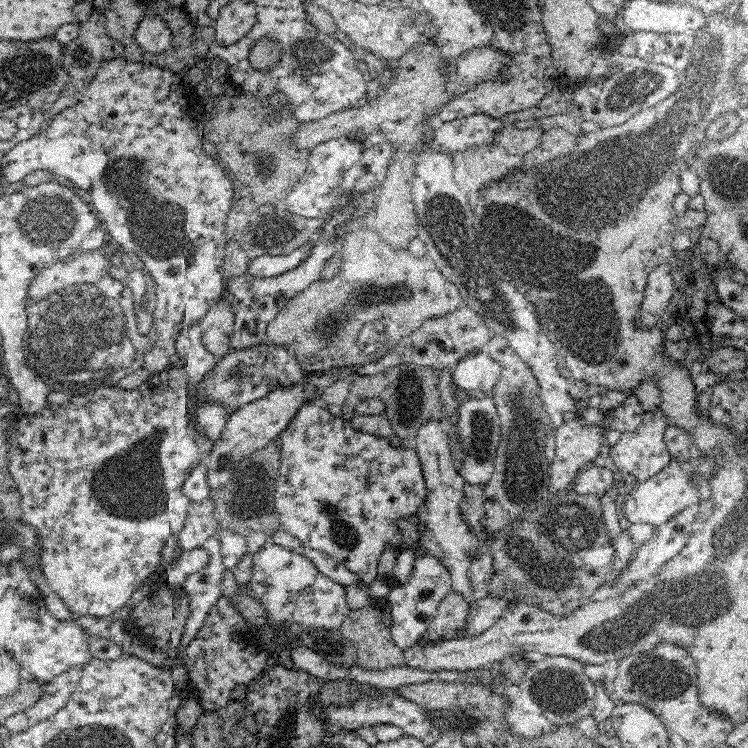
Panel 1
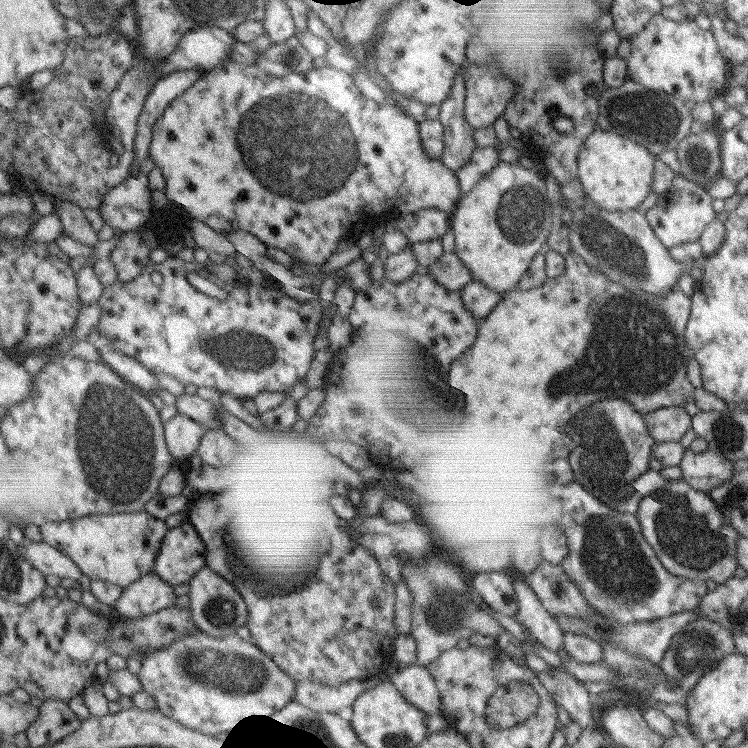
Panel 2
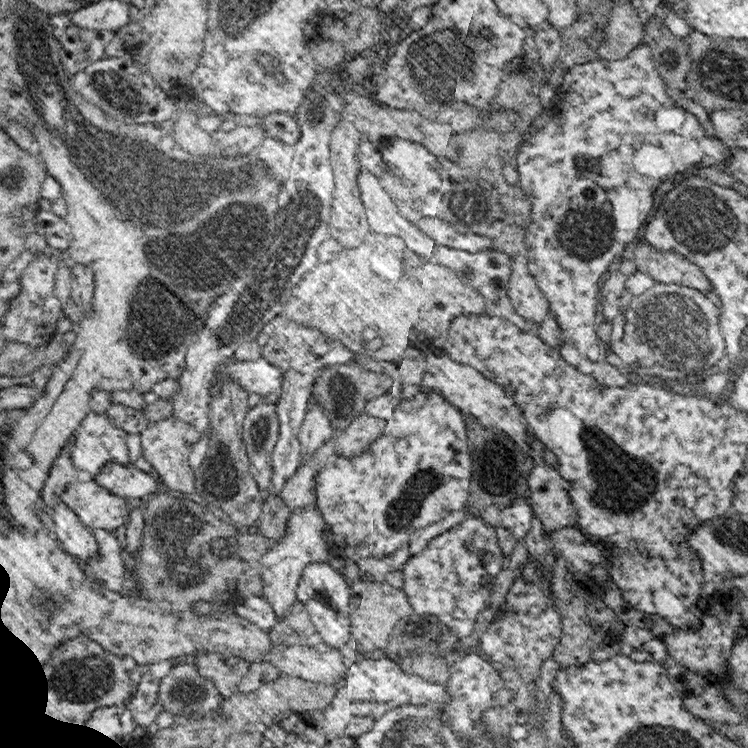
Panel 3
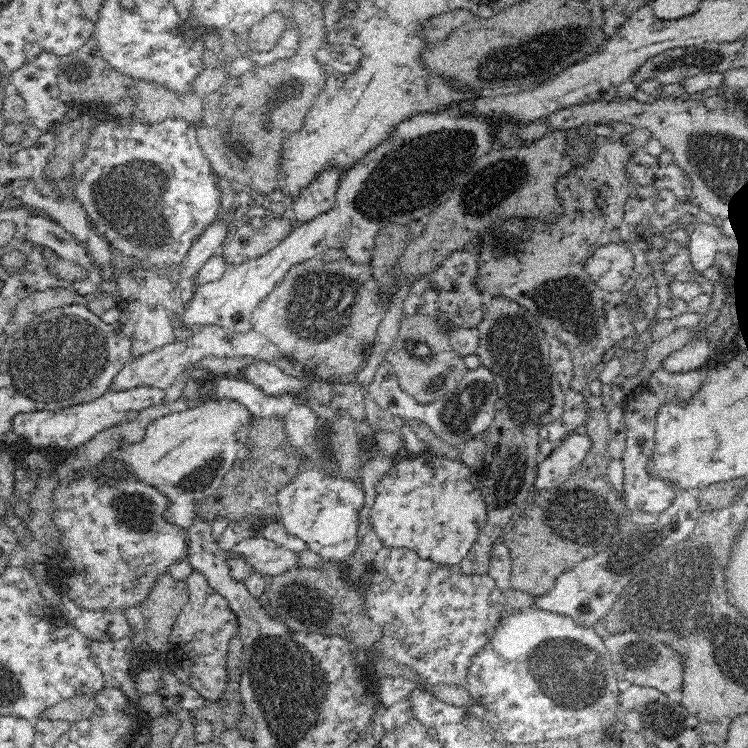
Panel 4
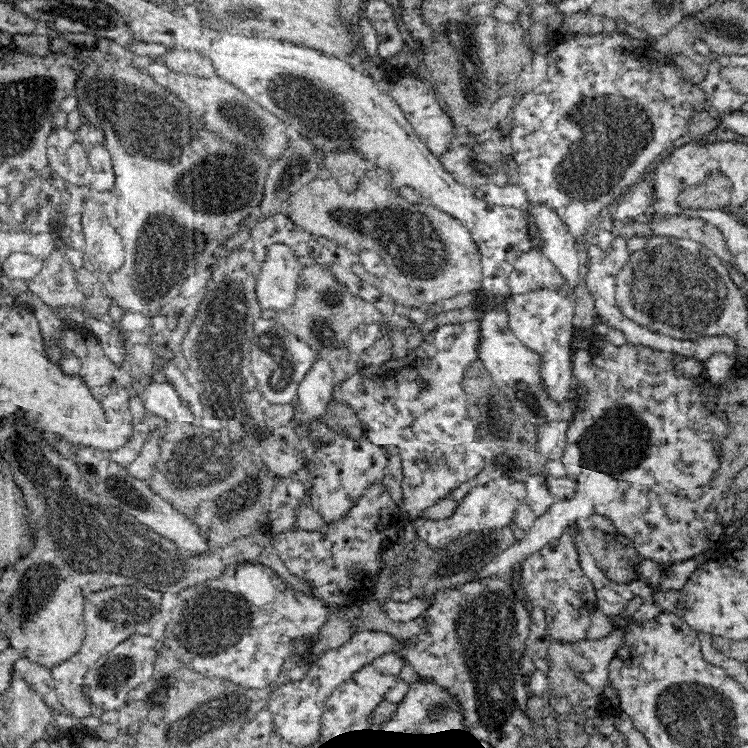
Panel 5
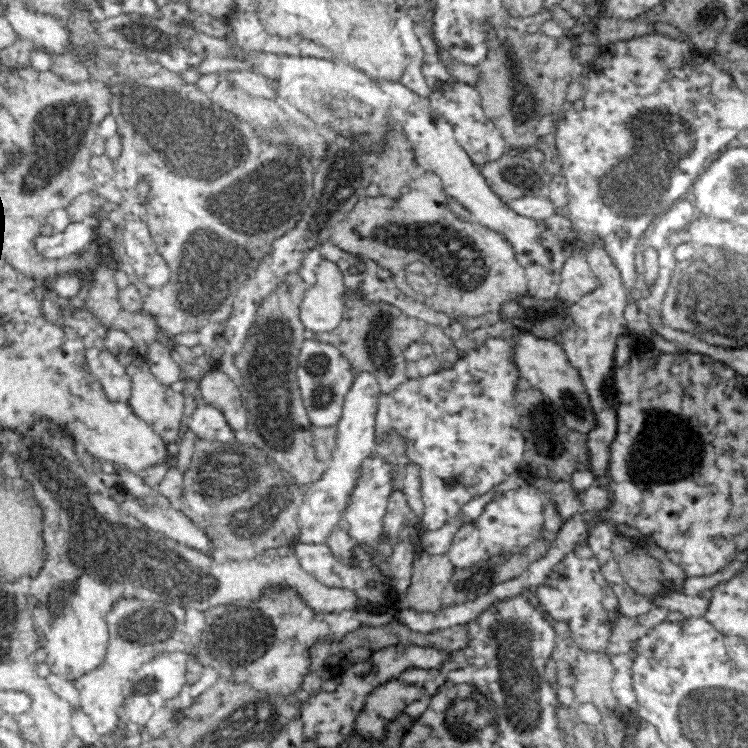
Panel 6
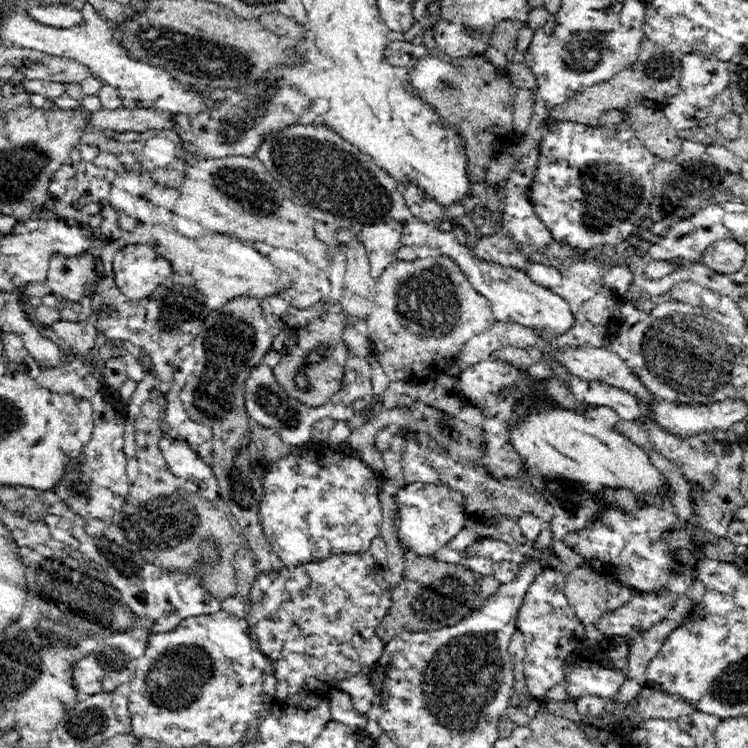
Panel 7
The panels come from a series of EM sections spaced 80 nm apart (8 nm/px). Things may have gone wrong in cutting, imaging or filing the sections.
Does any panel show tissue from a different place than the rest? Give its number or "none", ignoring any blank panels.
2

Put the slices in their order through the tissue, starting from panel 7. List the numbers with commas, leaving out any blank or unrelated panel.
7, 4, 5, 6, 1, 3

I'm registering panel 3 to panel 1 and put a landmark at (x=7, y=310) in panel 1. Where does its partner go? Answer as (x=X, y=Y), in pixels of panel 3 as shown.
(x=742, y=310)

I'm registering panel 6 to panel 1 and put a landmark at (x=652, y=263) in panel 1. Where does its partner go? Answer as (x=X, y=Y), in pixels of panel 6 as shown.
(x=139, y=212)

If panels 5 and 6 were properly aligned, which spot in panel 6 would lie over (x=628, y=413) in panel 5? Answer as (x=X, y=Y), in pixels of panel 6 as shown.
(x=677, y=424)

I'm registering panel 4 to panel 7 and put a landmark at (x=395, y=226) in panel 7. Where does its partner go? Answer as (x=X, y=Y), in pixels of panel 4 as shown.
(x=346, y=226)

